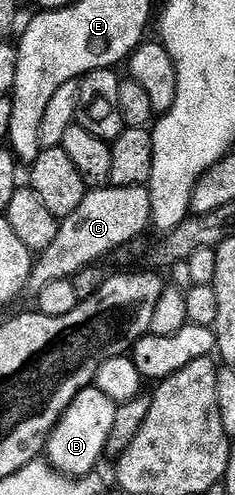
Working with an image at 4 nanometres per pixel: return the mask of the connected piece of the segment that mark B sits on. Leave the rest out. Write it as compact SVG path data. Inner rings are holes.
M94 388L82 390L52 430L45 447L46 461L71 479L85 478L93 473L104 461L107 445L112 445L116 409L117 403L105 396L105 392Z

